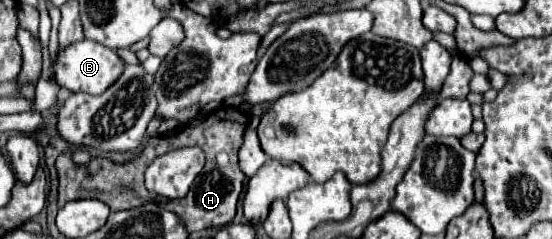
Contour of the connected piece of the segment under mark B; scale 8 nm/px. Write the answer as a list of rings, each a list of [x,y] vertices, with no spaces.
[[[88,39],[80,43],[68,45],[62,53],[58,53],[56,61],[56,81],[60,87],[66,87],[72,93],[88,93],[88,95],[102,95],[108,87],[112,87],[120,75],[124,73],[126,63],[120,59],[120,55],[100,43],[92,43]]]

